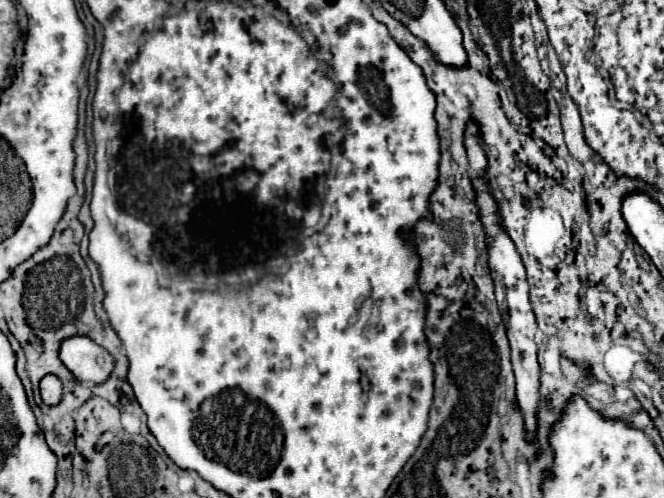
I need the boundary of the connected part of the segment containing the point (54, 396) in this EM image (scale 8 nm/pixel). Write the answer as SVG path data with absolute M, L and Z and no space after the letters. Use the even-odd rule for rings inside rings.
M51 374L45 376L41 380L39 388L41 388L41 398L43 398L45 404L49 404L49 406L59 404L59 400L61 400L61 382L59 382L57 376L51 376Z

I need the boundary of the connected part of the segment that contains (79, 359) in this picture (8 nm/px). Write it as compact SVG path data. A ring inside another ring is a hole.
M87 336L65 338L65 342L61 342L59 358L79 382L87 384L105 382L113 370L111 354Z

